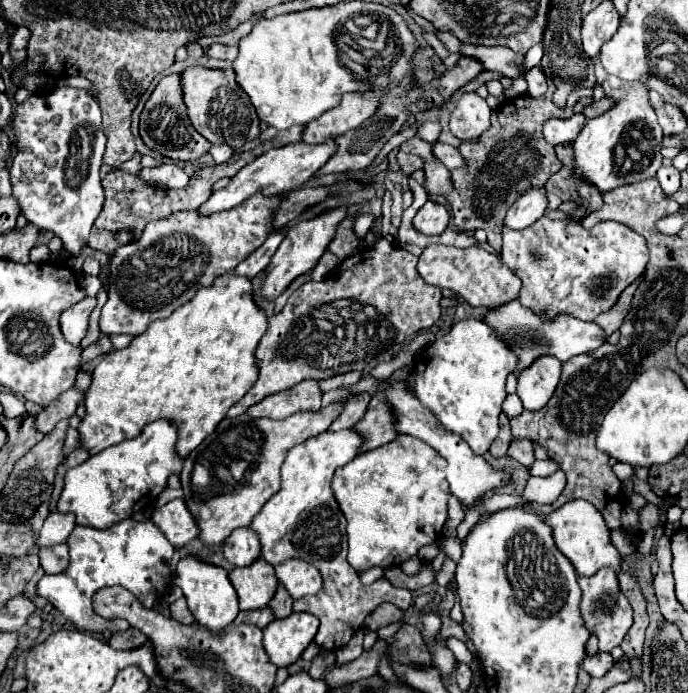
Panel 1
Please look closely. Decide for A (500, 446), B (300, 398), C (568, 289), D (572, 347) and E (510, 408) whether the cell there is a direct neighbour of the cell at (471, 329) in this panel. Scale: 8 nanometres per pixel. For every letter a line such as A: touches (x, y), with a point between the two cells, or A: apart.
A: touches (498, 431)
B: apart
C: apart
D: touches (502, 341)
E: touches (502, 403)

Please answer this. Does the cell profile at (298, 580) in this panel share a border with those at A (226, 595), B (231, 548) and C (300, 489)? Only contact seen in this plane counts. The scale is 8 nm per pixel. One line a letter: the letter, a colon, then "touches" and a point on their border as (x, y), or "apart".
A: apart
B: apart
C: touches (307, 564)

